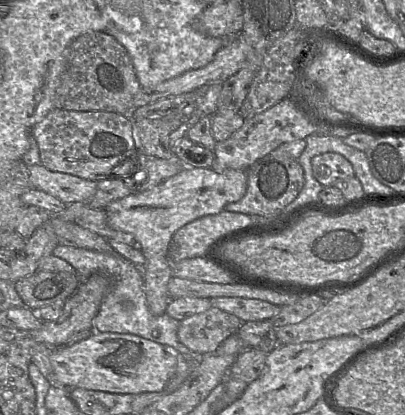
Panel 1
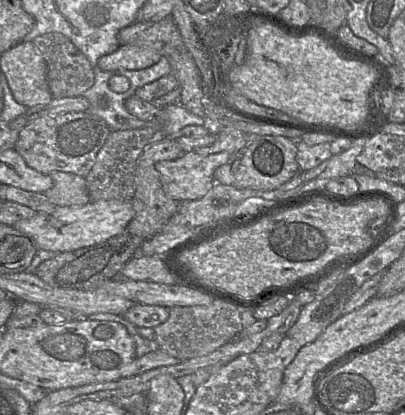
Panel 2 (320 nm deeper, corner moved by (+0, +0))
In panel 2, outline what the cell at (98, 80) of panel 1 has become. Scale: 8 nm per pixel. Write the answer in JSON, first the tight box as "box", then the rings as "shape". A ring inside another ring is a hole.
{"box":[32,32,95,98],"shape":[[[50,32],[37,36],[32,43],[46,62],[46,77],[53,98],[82,96],[92,87],[95,80],[93,67],[69,38],[58,32]]]}

